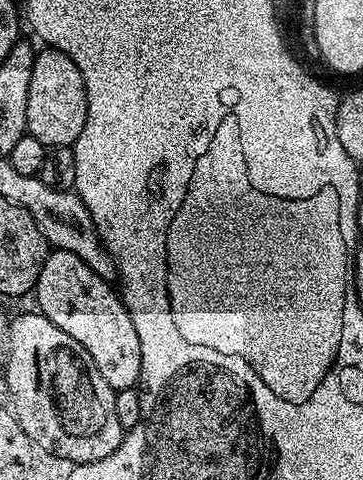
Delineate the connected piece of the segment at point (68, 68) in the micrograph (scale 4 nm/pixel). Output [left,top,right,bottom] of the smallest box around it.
[25,46,87,149]

